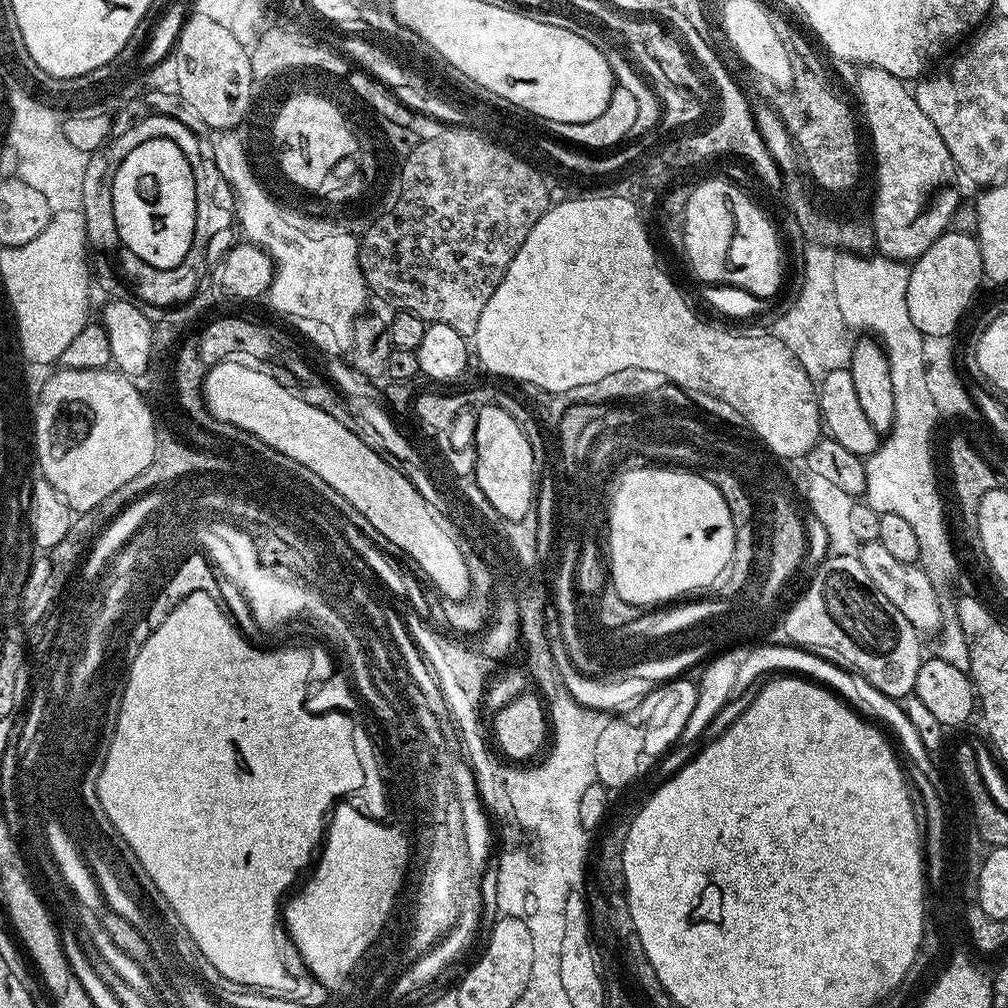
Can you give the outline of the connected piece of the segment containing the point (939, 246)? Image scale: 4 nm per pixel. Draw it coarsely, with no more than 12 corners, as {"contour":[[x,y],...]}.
{"contour":[[949,230],[914,262],[920,335],[951,337],[985,279],[980,241]]}

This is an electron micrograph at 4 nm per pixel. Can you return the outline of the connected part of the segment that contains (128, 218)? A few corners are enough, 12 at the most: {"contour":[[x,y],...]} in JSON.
{"contour":[[154,138],[114,176],[120,243],[178,266],[194,238],[195,176]]}

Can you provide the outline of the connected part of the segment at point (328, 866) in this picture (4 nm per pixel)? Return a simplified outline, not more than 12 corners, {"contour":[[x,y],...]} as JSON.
{"contour":[[343,808],[283,927],[321,989],[376,936],[404,840]]}

